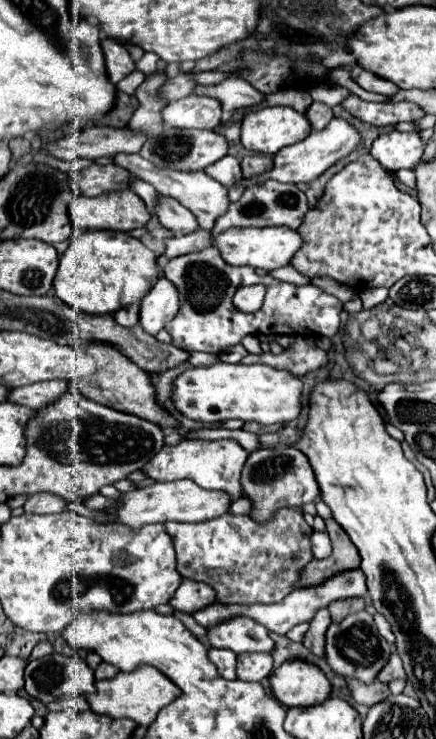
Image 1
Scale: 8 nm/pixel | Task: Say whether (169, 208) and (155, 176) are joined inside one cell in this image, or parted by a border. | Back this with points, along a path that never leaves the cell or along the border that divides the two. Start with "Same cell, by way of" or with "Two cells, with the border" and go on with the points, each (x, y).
Two cells, with the border (161, 196), (176, 199), (178, 203), (181, 203), (184, 207), (186, 207), (186, 209), (189, 209), (196, 216), (196, 219), (199, 223), (199, 228)

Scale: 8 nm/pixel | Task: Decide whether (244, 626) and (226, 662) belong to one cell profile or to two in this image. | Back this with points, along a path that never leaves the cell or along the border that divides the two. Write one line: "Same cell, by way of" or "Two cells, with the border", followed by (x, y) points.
Two cells, with the border (209, 647), (218, 649), (231, 649), (232, 651), (235, 651), (237, 654)

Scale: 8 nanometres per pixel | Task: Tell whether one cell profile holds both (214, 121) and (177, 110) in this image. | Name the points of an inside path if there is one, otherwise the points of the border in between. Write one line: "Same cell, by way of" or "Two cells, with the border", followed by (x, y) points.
Same cell, by way of (194, 123)

